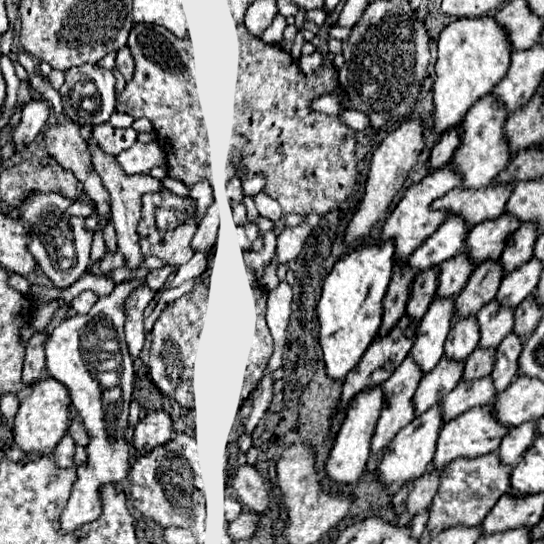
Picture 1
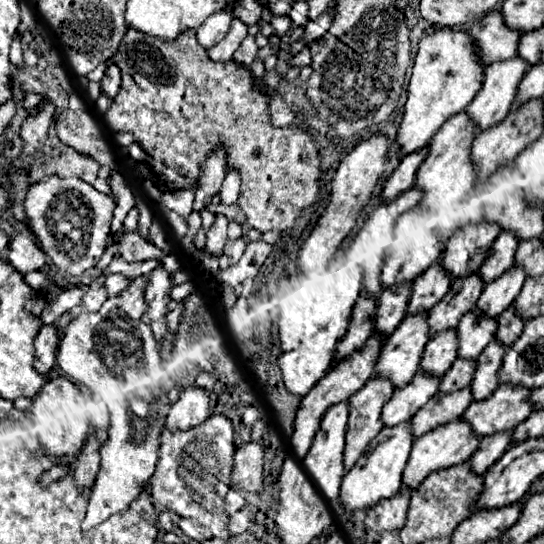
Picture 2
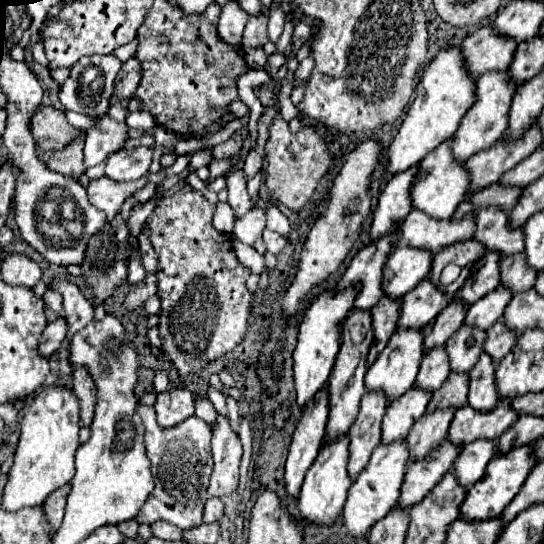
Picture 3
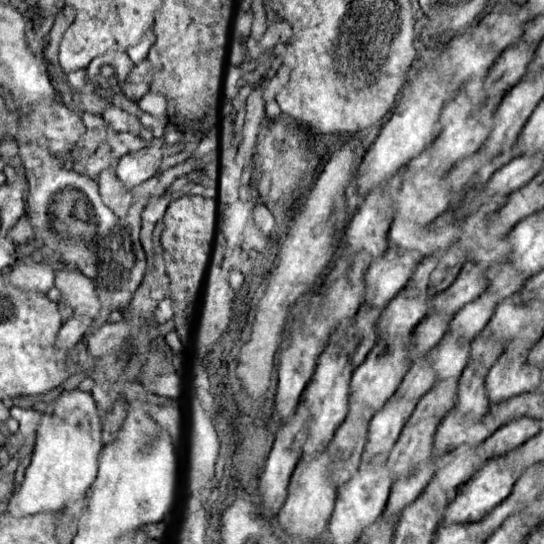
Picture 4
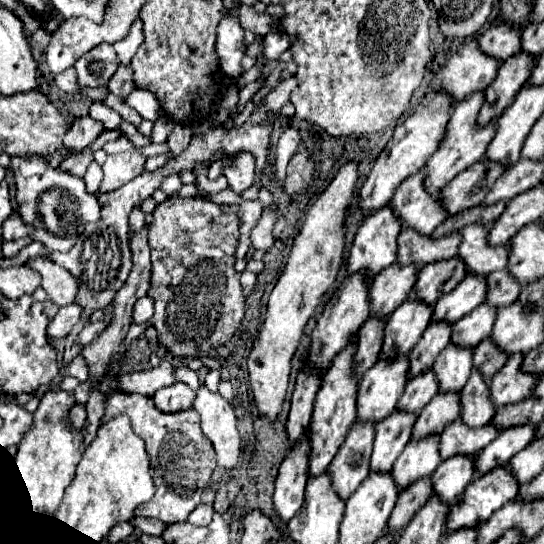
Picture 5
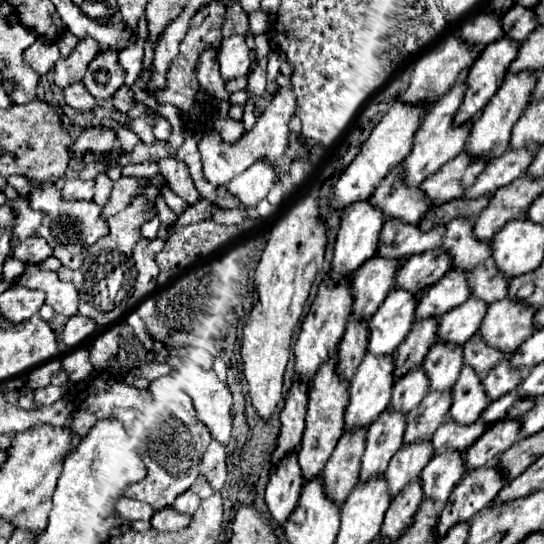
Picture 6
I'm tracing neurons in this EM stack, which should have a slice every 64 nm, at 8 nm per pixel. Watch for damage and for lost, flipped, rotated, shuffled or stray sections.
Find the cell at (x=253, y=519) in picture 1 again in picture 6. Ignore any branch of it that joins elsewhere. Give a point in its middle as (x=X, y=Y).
(x=167, y=520)

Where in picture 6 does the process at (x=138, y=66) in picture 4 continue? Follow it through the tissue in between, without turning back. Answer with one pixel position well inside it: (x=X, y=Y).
(x=124, y=100)

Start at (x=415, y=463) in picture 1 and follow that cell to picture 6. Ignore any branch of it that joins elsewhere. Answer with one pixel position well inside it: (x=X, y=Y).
(x=363, y=515)

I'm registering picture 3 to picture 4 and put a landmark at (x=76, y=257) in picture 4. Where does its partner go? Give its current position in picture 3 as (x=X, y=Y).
(x=62, y=256)

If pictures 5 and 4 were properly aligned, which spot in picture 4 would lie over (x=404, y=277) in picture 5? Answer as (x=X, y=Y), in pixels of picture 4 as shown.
(x=393, y=276)

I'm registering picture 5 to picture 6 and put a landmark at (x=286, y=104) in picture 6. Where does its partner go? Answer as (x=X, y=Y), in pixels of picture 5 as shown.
(x=279, y=88)

